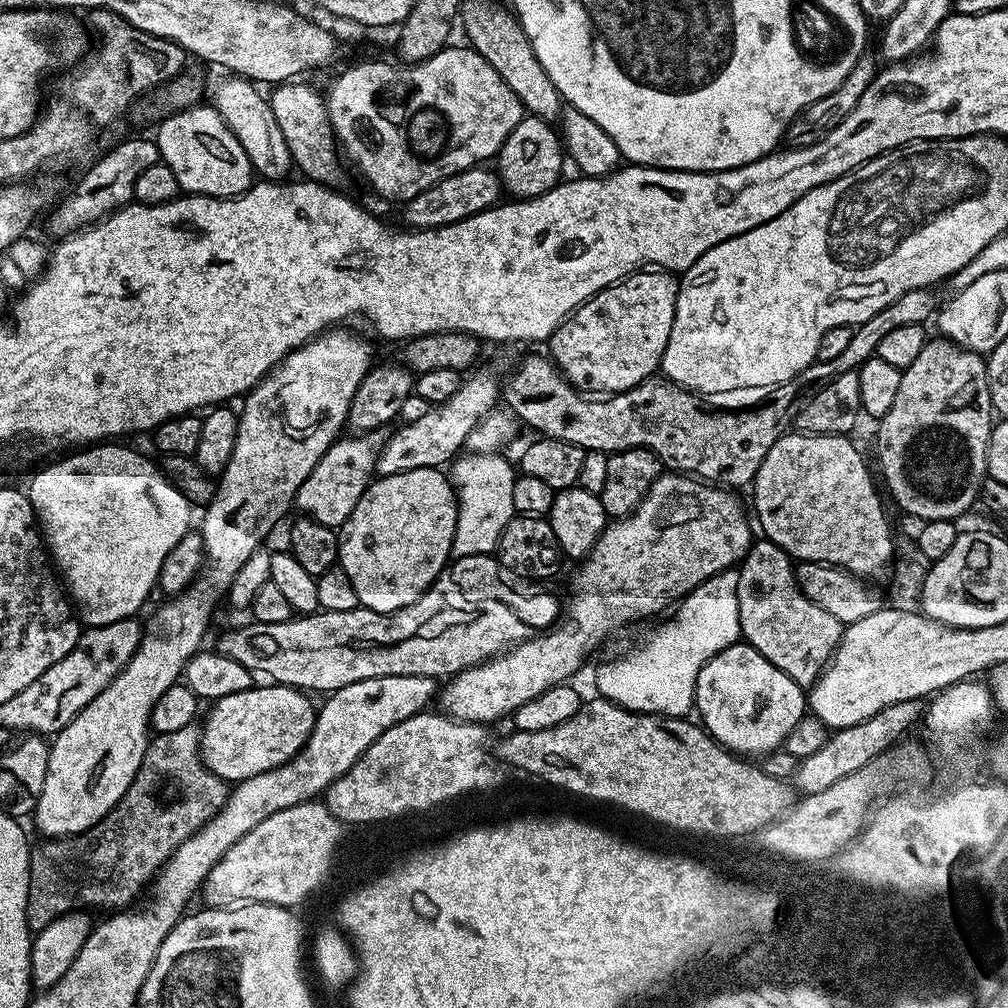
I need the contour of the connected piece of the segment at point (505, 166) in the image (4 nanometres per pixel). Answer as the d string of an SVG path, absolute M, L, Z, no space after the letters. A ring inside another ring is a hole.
M531 114L514 126L498 153L498 175L501 185L513 192L516 198L531 198L549 192L561 183L560 171L566 165L566 156L562 151L562 140L557 129L547 120L540 120Z

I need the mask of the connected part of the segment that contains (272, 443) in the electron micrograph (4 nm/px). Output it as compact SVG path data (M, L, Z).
M344 326L333 327L327 332L321 332L316 339L308 341L308 343L303 344L302 347L296 348L289 356L285 356L251 392L243 397L242 403L244 403L244 409L239 409L238 412L240 421L238 422L238 434L234 442L234 454L230 458L226 470L220 473L216 486L216 496L203 509L204 521L198 525L198 531L204 540L204 559L206 561L202 569L202 579L197 578L193 580L183 592L171 597L171 599L159 605L159 607L153 611L156 613L149 618L148 624L146 620L146 623L143 625L138 650L134 650L134 654L126 667L113 678L110 682L110 686L106 686L106 690L102 690L102 694L98 694L98 698L91 700L61 732L55 733L54 739L51 741L48 749L46 782L42 782L42 794L38 798L38 806L34 813L36 828L41 832L41 837L59 838L61 836L77 836L79 832L84 832L87 828L93 828L126 794L127 788L134 782L134 778L142 766L143 755L146 754L146 748L150 739L150 721L152 719L154 706L162 698L162 694L166 694L166 690L170 690L170 686L174 686L181 679L184 673L184 667L188 665L188 659L201 651L203 644L200 643L203 642L204 635L208 632L208 623L212 620L212 611L215 610L216 603L218 603L219 600L221 603L221 593L227 589L228 584L234 578L234 574L238 574L238 569L242 566L242 562L246 562L246 558L250 558L250 554L256 552L256 549L265 543L264 539L271 534L272 527L287 514L288 507L290 509L293 507L296 491L302 486L302 482L306 482L306 478L310 478L310 474L314 470L314 466L318 466L322 454L326 454L328 447L330 447L331 444L335 444L341 433L345 431L348 423L348 415L350 414L350 402L354 398L354 394L358 390L362 378L366 378L366 374L374 366L371 346L368 345L358 333L347 332L346 329L347 327Z

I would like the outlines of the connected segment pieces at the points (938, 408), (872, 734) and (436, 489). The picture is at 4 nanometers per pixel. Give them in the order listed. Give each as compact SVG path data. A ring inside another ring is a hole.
M943 338L929 339L928 343L922 346L922 354L918 354L918 358L914 358L912 365L901 371L894 406L890 406L890 410L886 410L886 414L879 417L878 424L880 429L876 432L876 460L880 463L880 472L884 475L884 484L888 487L889 494L896 499L896 504L902 511L917 516L917 521L927 522L929 520L959 521L963 512L971 510L972 503L975 500L977 503L988 476L988 439L994 427L992 399L988 389L988 365L981 353L968 352L965 348L959 348L957 344Z
M907 700L906 702L894 702L892 706L886 706L884 710L878 710L864 722L858 722L856 726L846 726L835 729L829 735L828 741L810 758L799 761L796 765L794 788L797 793L809 796L818 794L828 787L834 786L834 782L846 778L846 774L854 774L872 763L893 747L892 744L912 723L919 721L922 716L922 704L919 700Z
M419 468L418 470L406 470L402 474L393 476L380 476L373 479L368 488L362 494L358 506L346 518L346 522L338 529L338 539L340 542L340 559L338 567L346 570L350 582L354 582L354 594L358 594L361 605L375 612L393 612L402 606L410 606L424 591L436 581L440 573L444 571L452 556L452 543L456 537L456 490L452 487L451 479L439 468Z

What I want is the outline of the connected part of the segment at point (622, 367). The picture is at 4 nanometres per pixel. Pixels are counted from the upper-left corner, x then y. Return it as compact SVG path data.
M637 270L620 283L603 288L597 296L591 296L583 306L577 308L550 337L552 363L577 390L588 394L625 392L643 380L655 377L670 338L670 326L674 326L679 289L679 279L667 270Z

